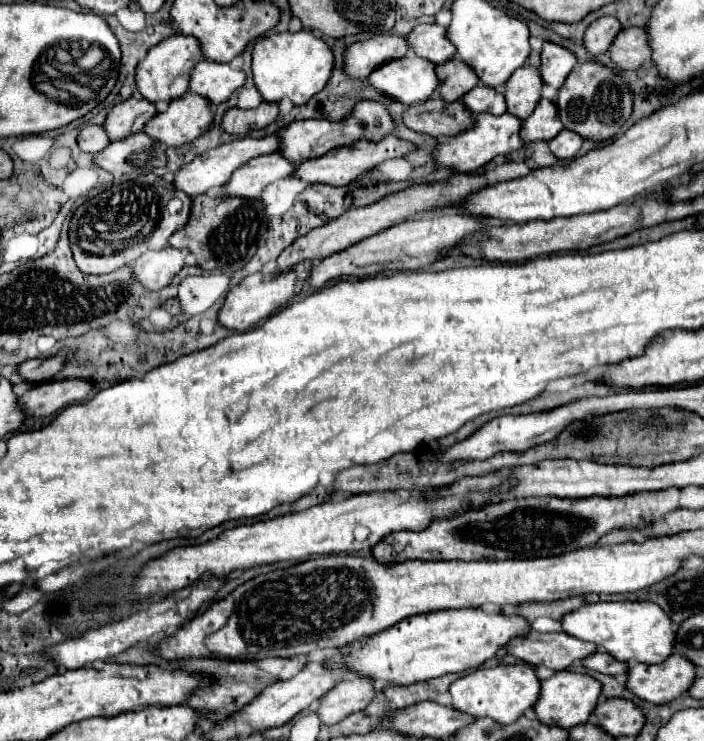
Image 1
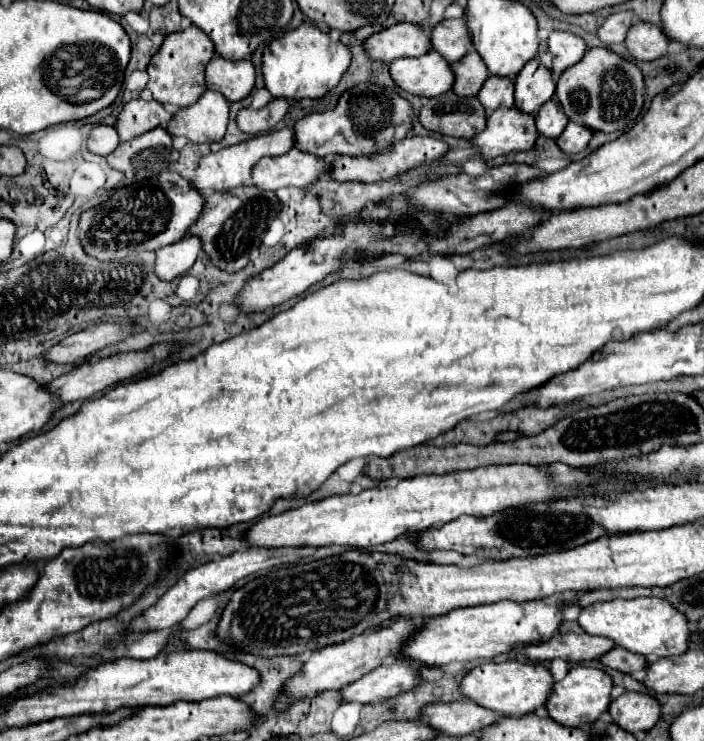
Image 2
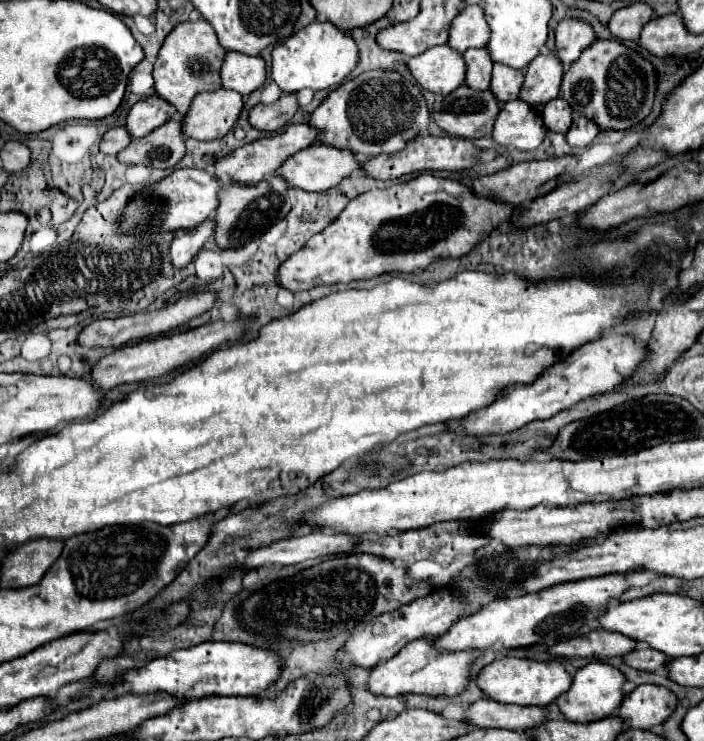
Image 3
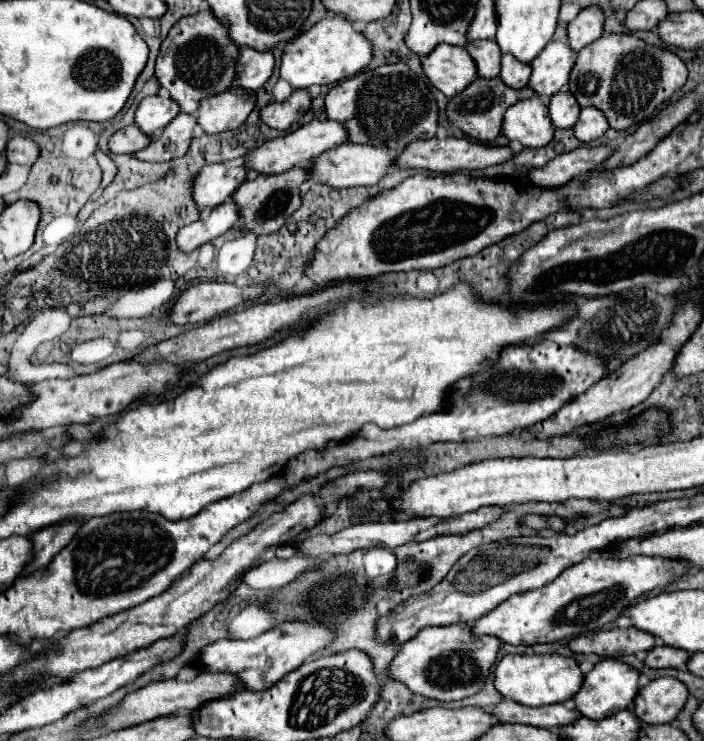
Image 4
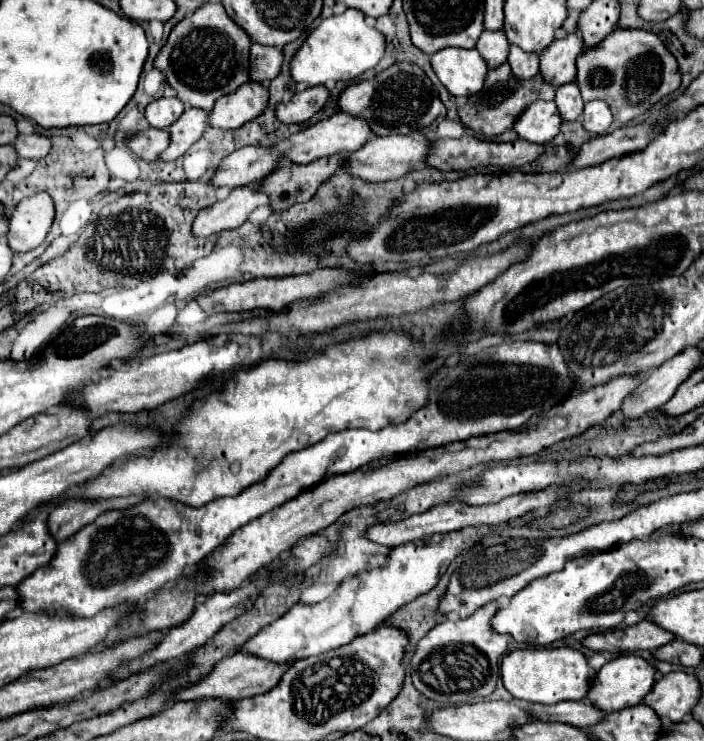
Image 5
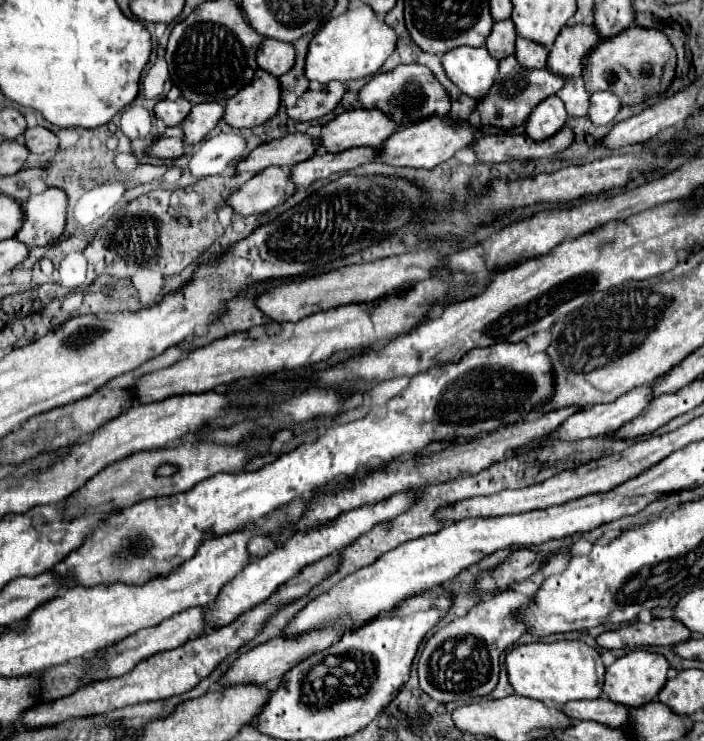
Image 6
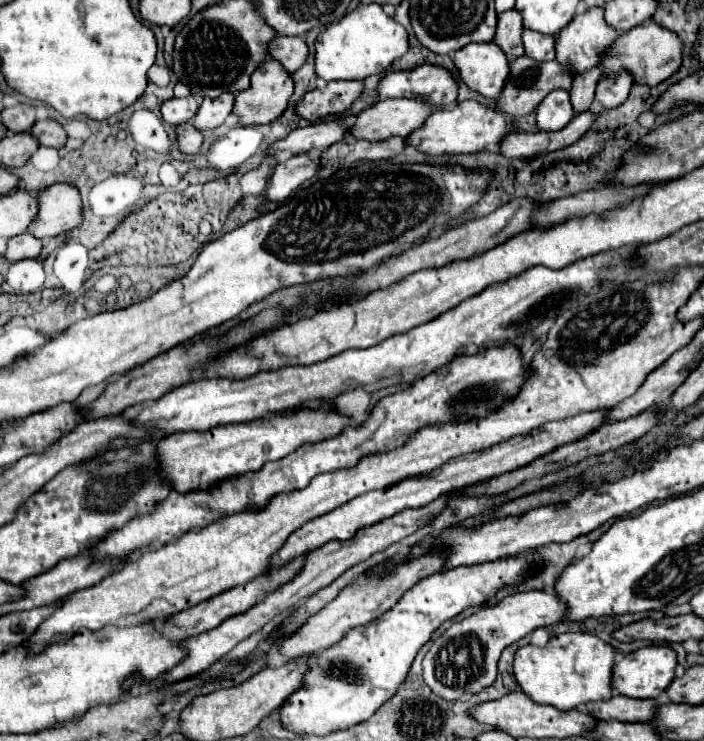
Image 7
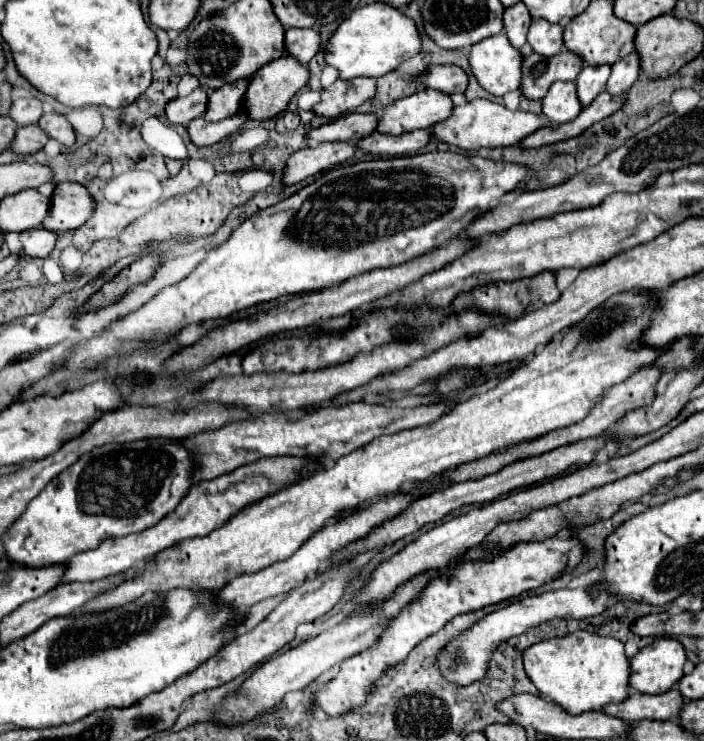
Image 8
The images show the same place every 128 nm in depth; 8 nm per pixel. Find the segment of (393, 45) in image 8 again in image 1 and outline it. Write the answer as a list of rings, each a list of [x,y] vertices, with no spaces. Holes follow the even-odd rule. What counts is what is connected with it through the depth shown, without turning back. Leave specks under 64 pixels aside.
[[[302,30],[296,34],[294,32],[270,34],[258,40],[252,58],[254,82],[266,102],[280,102],[282,98],[290,98],[296,106],[306,104],[314,94],[318,94],[328,84],[334,70],[332,48],[312,30]]]

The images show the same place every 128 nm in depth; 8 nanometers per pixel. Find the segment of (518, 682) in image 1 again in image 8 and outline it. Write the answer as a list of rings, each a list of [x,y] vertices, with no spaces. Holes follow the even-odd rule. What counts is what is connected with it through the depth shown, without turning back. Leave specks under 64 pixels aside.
[[[576,630],[574,634],[566,634],[564,638],[548,638],[524,650],[524,668],[534,686],[540,690],[540,696],[552,702],[558,702],[570,714],[580,714],[588,710],[600,710],[610,702],[624,702],[628,698],[628,676],[630,676],[630,660],[624,654],[624,644],[616,638],[602,638],[598,634],[590,634],[586,630]]]

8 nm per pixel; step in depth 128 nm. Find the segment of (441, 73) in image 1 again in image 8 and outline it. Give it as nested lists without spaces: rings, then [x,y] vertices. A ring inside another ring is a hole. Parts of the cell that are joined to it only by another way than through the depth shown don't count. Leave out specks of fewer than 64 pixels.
[[[518,2],[504,10],[504,30],[514,48],[522,48],[526,44],[526,34],[532,24],[532,16],[524,2]]]

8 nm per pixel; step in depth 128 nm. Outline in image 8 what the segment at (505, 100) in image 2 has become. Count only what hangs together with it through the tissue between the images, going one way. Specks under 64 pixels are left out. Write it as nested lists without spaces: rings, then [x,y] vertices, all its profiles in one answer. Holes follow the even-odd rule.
[[[534,20],[528,32],[528,44],[540,56],[556,56],[564,46],[562,32],[564,28],[560,24],[548,24],[548,20]]]

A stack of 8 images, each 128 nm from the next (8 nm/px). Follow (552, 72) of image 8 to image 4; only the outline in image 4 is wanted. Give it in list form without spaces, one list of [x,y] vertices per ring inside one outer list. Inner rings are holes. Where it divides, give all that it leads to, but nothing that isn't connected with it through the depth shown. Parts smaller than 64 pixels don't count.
[[[476,78],[464,92],[460,92],[458,96],[450,98],[448,106],[446,106],[446,114],[448,120],[452,124],[456,124],[464,134],[480,140],[480,142],[492,142],[500,132],[502,132],[502,120],[504,120],[504,112],[516,104],[518,100],[524,98],[534,98],[536,92],[532,92],[530,86],[522,88],[520,92],[508,88],[500,78],[496,80],[484,80],[484,78]]]

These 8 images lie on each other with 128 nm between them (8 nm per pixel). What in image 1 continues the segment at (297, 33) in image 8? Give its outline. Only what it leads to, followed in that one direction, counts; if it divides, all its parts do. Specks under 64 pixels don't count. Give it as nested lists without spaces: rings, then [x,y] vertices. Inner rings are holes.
[[[202,60],[190,74],[190,92],[208,98],[212,104],[226,102],[246,82],[242,70],[234,70],[230,64],[216,64]]]

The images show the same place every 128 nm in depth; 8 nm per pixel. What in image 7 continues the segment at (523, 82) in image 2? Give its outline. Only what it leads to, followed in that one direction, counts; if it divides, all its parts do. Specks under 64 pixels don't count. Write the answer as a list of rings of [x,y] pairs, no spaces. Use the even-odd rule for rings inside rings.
[[[600,6],[590,8],[578,16],[572,18],[572,22],[560,30],[560,34],[556,36],[556,60],[568,68],[572,68],[574,72],[586,72],[594,66],[600,64],[604,52],[620,38],[620,34],[606,24],[604,20],[604,10]]]

